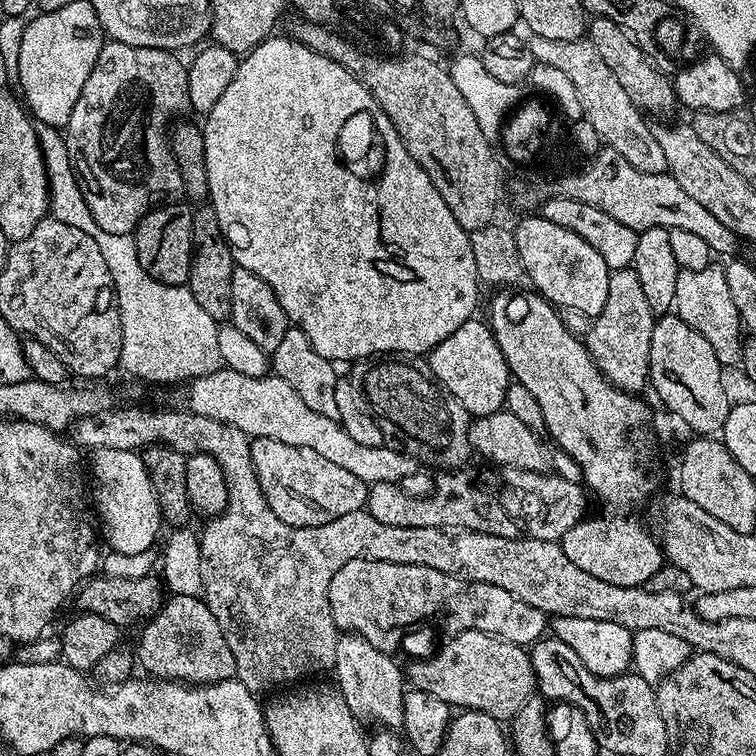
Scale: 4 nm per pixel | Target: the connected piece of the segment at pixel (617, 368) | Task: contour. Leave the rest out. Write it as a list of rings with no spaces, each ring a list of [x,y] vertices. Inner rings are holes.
[[[632,267],[615,269],[610,275],[610,290],[606,294],[606,306],[591,321],[586,337],[588,352],[598,366],[604,379],[616,388],[633,394],[643,393],[643,388],[649,383],[648,367],[650,366],[650,334],[654,330],[657,317],[653,316],[646,297],[642,294],[642,285],[638,282],[638,274]]]

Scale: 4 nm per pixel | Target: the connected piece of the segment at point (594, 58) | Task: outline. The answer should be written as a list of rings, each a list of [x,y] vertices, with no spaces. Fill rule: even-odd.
[[[532,36],[527,45],[535,63],[555,66],[570,78],[574,91],[578,93],[578,102],[582,102],[583,120],[594,126],[607,147],[622,154],[622,158],[626,158],[634,170],[642,170],[642,174],[668,172],[666,154],[662,154],[662,146],[658,146],[653,125],[648,125],[645,113],[630,102],[630,94],[626,94],[626,89],[619,84],[610,66],[606,66],[606,61],[587,38],[558,42],[554,38]]]

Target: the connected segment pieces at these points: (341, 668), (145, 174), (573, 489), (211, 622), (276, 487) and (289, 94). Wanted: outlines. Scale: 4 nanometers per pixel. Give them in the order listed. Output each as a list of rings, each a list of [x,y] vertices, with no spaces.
[[[355,634],[341,635],[336,641],[335,687],[339,688],[342,698],[346,698],[346,706],[350,706],[357,721],[373,720],[376,726],[384,730],[396,730],[401,727],[402,706],[406,691],[405,673],[392,659],[389,653],[370,646],[366,638]]]
[[[108,40],[102,46],[102,50],[98,54],[98,62],[94,62],[94,70],[90,70],[90,78],[86,78],[86,86],[82,86],[82,94],[78,94],[78,102],[74,102],[74,114],[70,114],[70,122],[66,126],[66,139],[68,141],[68,153],[72,159],[72,169],[76,171],[76,177],[80,183],[82,190],[82,198],[86,198],[86,206],[90,206],[90,214],[94,214],[94,222],[98,222],[98,226],[102,226],[102,230],[106,230],[106,234],[132,234],[135,233],[136,227],[140,224],[140,219],[146,214],[150,214],[155,208],[163,208],[165,204],[175,204],[184,196],[184,187],[182,186],[182,174],[178,162],[172,153],[172,145],[170,143],[170,125],[177,119],[179,112],[187,113],[188,106],[188,69],[185,61],[180,61],[181,57],[174,52],[167,52],[161,48],[147,48],[146,46],[126,46],[126,42],[118,42],[117,40]]]
[[[517,468],[503,469],[504,484],[516,492],[516,512],[523,531],[534,540],[559,542],[574,525],[585,519],[589,493],[583,483],[567,480],[564,476],[548,476],[544,472],[527,472]]]
[[[169,595],[159,612],[139,632],[140,641],[134,644],[134,655],[139,667],[144,667],[148,671],[145,673],[153,677],[189,686],[217,684],[235,677],[234,654],[230,654],[230,646],[226,646],[222,626],[218,626],[218,618],[210,614],[207,604],[199,596]]]
[[[255,438],[250,446],[250,458],[254,462],[254,474],[270,510],[274,510],[274,514],[278,514],[278,518],[282,518],[282,522],[290,526],[322,526],[326,522],[342,518],[342,514],[359,512],[368,503],[368,485],[362,478],[358,478],[358,474],[342,470],[342,466],[329,462],[322,458],[322,454],[306,446],[286,446],[286,442],[278,442],[274,438]]]
[[[280,35],[269,36],[267,40],[259,44],[257,48],[253,48],[237,63],[236,73],[234,79],[230,82],[230,86],[226,86],[226,91],[222,93],[222,98],[218,98],[214,110],[210,110],[202,120],[204,141],[206,142],[206,178],[209,182],[207,199],[211,203],[214,214],[218,214],[222,234],[227,238],[228,244],[232,248],[232,256],[236,260],[236,267],[250,270],[250,274],[258,274],[258,278],[262,278],[262,282],[266,282],[266,286],[270,286],[270,290],[274,290],[274,298],[278,298],[278,302],[282,302],[282,310],[286,310],[289,325],[300,328],[302,334],[306,334],[306,338],[310,338],[310,346],[314,346],[314,350],[318,350],[318,354],[322,354],[322,358],[333,362],[341,362],[340,360],[360,360],[359,362],[364,362],[369,358],[379,357],[381,354],[427,354],[438,347],[443,340],[450,338],[450,334],[454,334],[454,330],[458,330],[458,326],[462,326],[462,322],[473,319],[475,312],[472,311],[476,308],[476,299],[480,296],[482,285],[480,279],[476,276],[474,250],[470,250],[470,235],[464,231],[462,226],[458,226],[454,214],[450,214],[450,206],[446,206],[446,202],[442,202],[442,194],[438,194],[438,190],[434,186],[434,182],[430,182],[426,170],[422,170],[422,166],[418,166],[418,162],[414,162],[414,158],[410,158],[402,138],[396,133],[390,122],[390,118],[378,106],[376,99],[368,93],[360,77],[351,68],[343,68],[329,56],[323,56],[314,50],[310,50],[299,40],[295,38],[287,40],[286,37]]]

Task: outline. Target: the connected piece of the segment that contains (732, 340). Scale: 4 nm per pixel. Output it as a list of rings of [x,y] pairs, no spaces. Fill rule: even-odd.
[[[713,262],[706,270],[680,270],[678,283],[674,286],[675,315],[690,326],[690,330],[698,330],[714,354],[718,354],[718,362],[722,366],[739,365],[744,354],[745,337],[740,336],[742,325],[738,306],[734,306],[734,297],[730,294],[730,285],[726,282],[726,274],[719,263]]]

